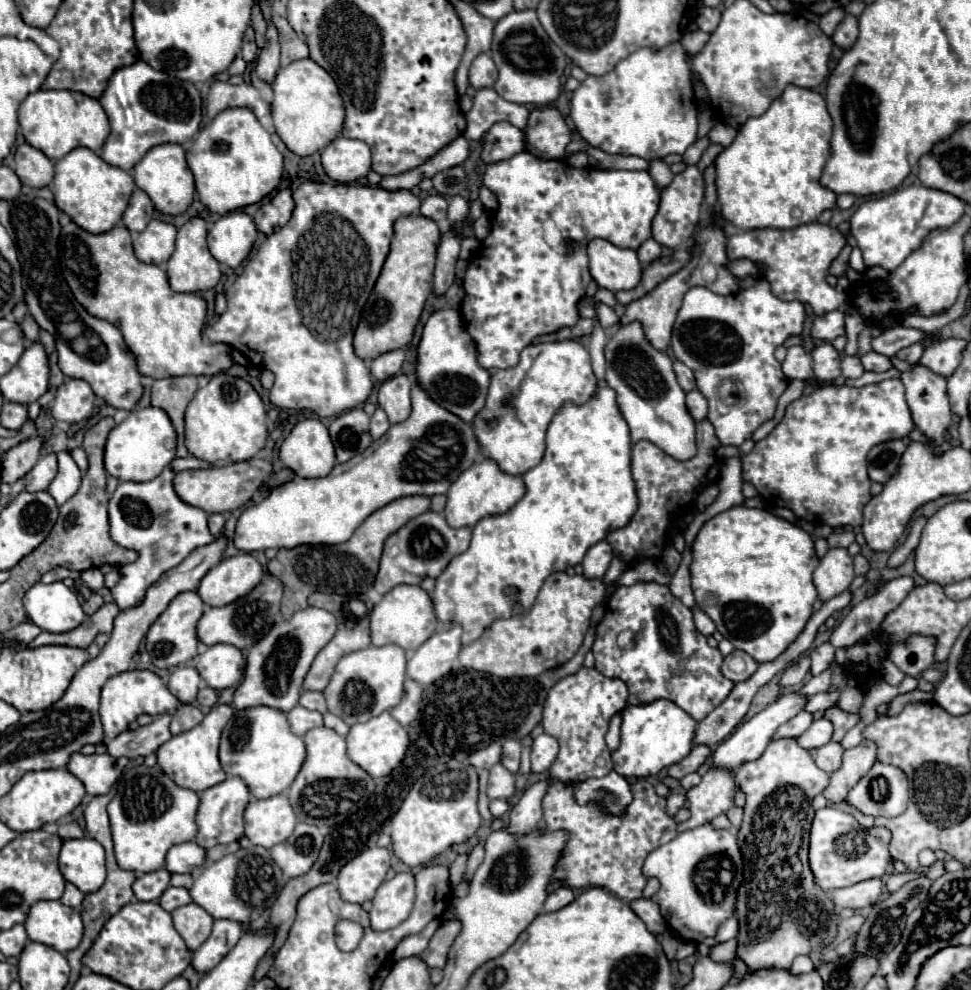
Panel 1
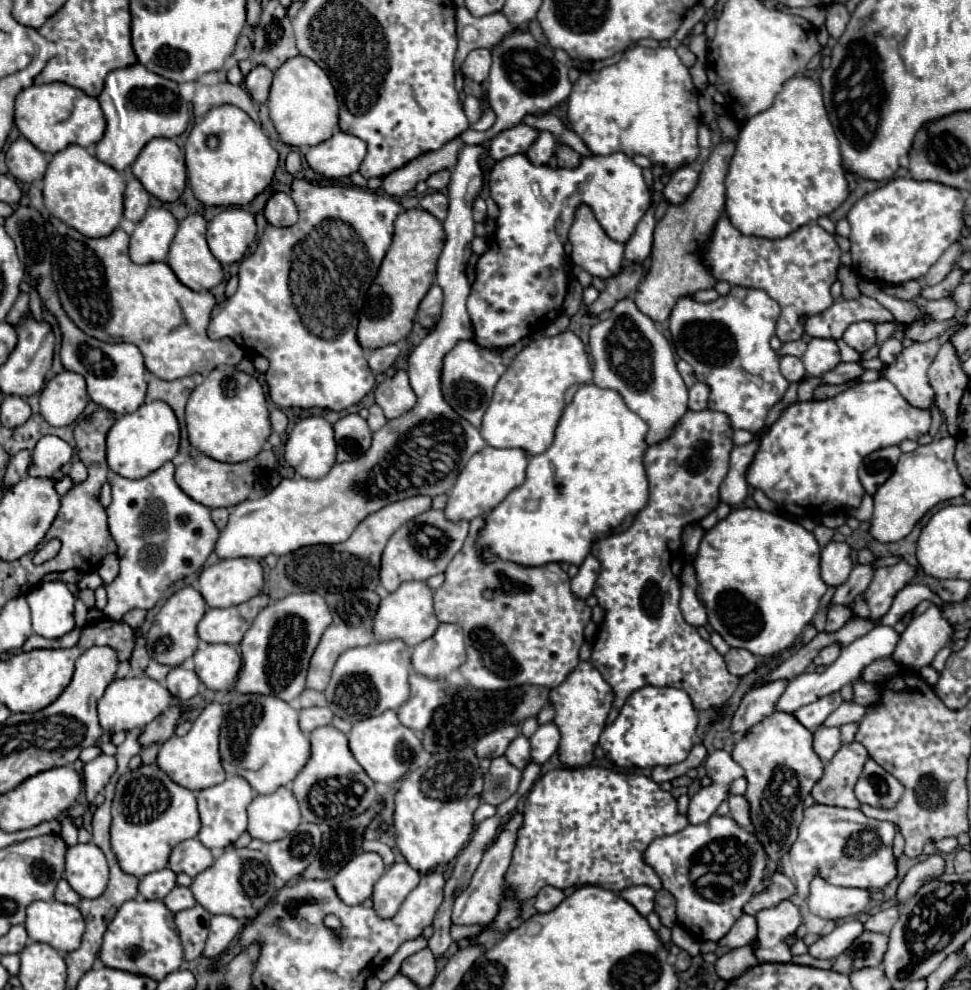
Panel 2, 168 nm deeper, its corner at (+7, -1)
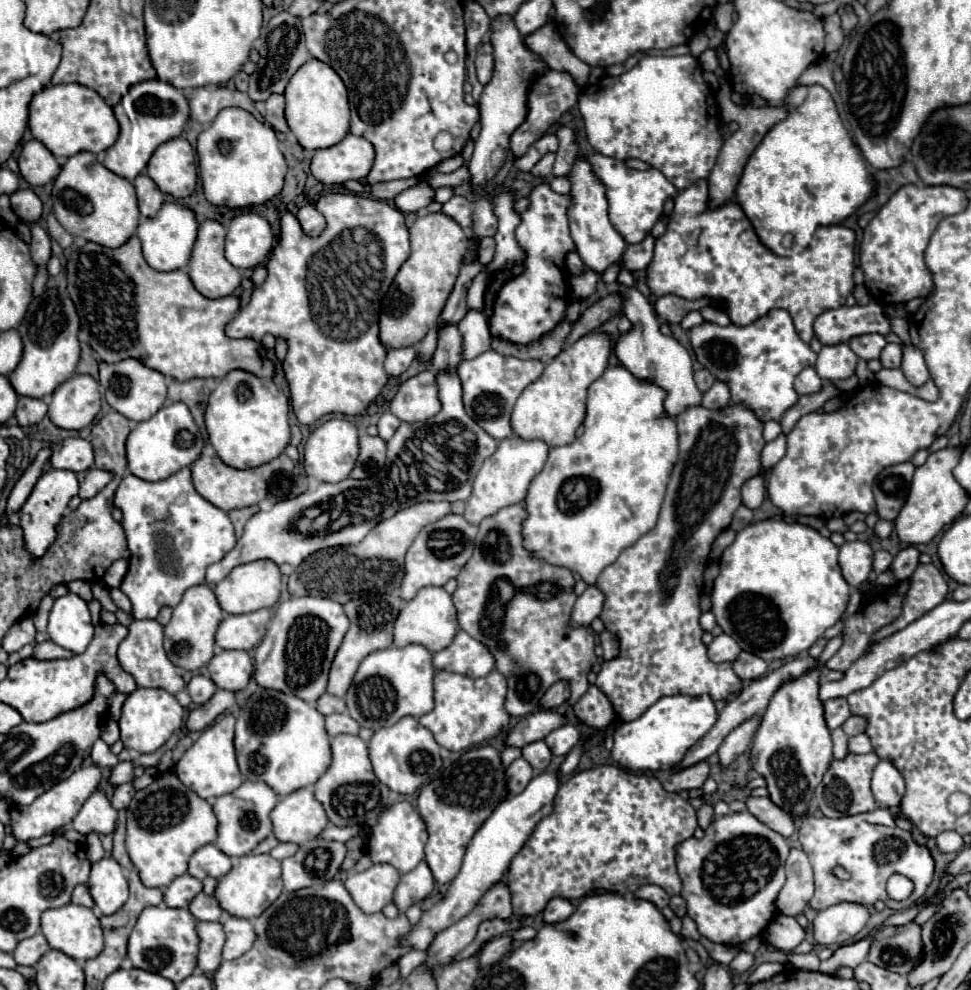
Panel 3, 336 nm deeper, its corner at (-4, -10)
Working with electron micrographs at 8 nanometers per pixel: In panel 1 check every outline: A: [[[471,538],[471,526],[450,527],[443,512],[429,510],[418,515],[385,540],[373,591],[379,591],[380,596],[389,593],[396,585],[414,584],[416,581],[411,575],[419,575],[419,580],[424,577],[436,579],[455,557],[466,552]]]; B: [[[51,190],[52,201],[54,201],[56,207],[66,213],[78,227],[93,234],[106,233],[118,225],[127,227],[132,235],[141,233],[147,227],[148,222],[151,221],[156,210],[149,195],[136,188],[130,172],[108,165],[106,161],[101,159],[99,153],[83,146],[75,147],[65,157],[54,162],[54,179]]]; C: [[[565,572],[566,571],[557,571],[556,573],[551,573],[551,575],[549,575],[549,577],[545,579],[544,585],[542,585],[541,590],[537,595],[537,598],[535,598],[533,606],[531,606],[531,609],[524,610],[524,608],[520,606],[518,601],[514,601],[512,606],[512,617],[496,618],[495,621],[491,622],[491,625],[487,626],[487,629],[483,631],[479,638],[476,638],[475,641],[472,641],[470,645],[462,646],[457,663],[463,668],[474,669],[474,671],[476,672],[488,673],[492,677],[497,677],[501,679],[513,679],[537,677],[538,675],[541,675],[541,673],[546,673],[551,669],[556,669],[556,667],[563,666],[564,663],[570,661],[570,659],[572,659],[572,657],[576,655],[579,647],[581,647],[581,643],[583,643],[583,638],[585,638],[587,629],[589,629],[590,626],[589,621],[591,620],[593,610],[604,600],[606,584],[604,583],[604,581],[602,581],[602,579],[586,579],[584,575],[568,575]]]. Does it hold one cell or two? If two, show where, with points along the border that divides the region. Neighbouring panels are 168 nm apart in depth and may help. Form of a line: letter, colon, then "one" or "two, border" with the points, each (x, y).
A: one
B: two, border (135, 187), (123, 212), (121, 224)
C: one

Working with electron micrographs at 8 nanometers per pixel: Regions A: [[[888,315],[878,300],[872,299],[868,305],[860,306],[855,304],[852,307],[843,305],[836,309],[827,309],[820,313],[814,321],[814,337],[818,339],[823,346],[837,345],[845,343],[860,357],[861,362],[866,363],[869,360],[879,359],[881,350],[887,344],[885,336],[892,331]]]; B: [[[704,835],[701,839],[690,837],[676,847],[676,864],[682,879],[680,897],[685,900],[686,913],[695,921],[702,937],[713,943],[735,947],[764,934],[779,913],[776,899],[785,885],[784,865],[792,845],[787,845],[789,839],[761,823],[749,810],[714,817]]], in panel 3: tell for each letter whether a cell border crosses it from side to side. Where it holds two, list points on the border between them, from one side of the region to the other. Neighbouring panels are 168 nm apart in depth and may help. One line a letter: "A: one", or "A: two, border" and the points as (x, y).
A: two, border (884, 336), (878, 332), (857, 334), (847, 342)
B: one

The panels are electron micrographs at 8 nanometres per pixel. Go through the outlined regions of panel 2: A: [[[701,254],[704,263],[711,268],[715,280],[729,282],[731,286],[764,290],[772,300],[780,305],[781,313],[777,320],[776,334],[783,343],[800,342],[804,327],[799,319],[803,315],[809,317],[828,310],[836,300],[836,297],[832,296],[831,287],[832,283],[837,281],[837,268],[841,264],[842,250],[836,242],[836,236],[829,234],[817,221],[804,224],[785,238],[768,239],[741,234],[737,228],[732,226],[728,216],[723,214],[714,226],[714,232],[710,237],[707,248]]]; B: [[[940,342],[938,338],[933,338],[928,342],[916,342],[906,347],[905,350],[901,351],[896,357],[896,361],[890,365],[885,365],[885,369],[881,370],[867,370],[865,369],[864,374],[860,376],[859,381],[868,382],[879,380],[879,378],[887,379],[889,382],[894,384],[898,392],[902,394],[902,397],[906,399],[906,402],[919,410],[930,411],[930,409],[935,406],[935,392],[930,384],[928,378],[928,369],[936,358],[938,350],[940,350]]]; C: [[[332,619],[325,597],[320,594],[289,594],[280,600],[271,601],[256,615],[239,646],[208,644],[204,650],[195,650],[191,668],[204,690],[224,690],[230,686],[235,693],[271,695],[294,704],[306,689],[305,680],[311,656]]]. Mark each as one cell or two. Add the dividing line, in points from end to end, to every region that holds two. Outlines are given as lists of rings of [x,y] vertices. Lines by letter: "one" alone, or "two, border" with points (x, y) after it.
A: one
B: one
C: two, border (238, 646), (241, 666), (233, 688)

